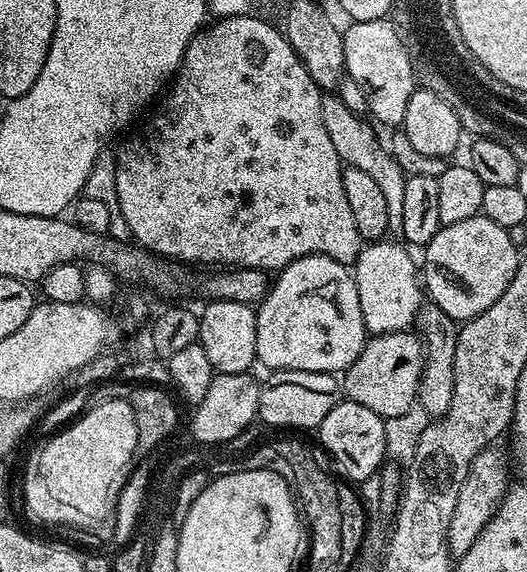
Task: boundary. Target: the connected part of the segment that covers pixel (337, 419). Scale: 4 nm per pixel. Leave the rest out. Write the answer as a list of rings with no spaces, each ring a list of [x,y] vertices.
[[[343,398],[319,423],[319,440],[323,443],[324,450],[339,463],[339,468],[348,476],[344,476],[348,481],[370,480],[384,467],[387,443],[383,422],[383,417],[373,414],[373,410],[367,409],[366,406],[357,406],[357,402]]]

